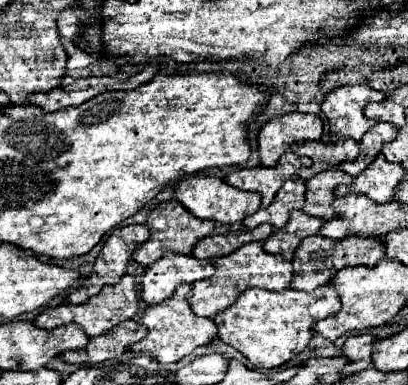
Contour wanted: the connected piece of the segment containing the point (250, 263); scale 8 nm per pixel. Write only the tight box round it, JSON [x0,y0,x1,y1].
[188,242,294,318]

